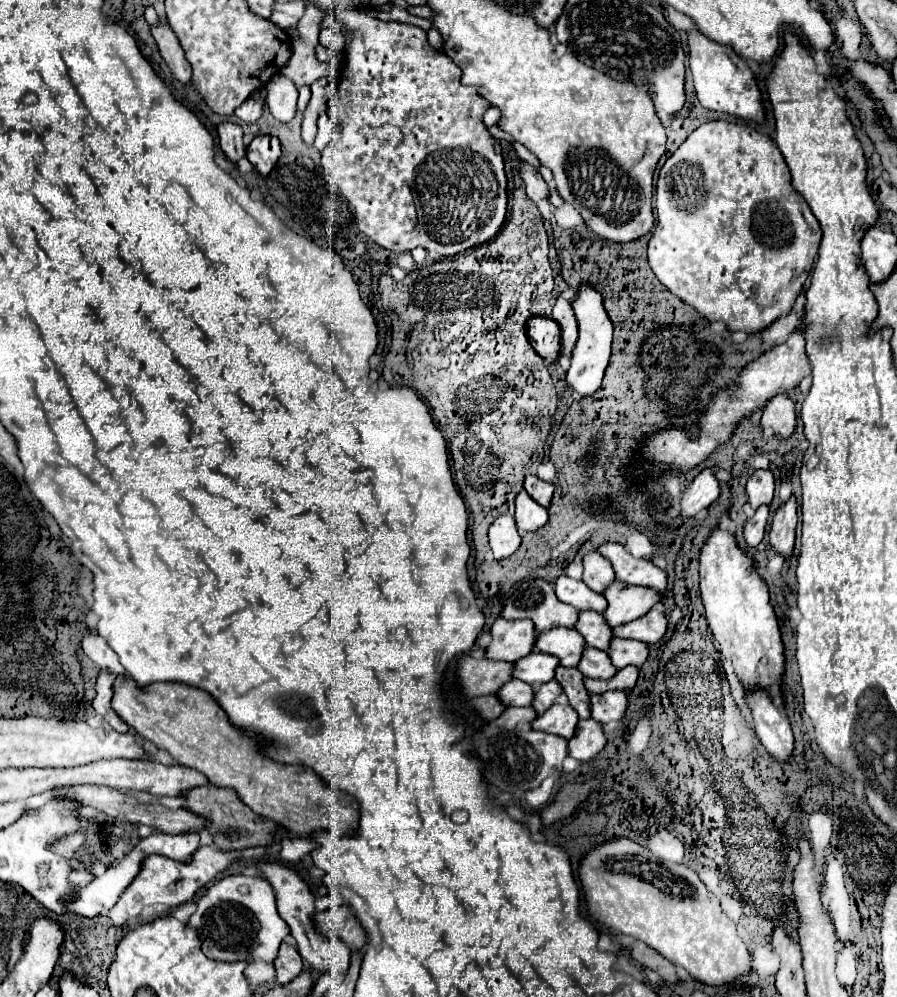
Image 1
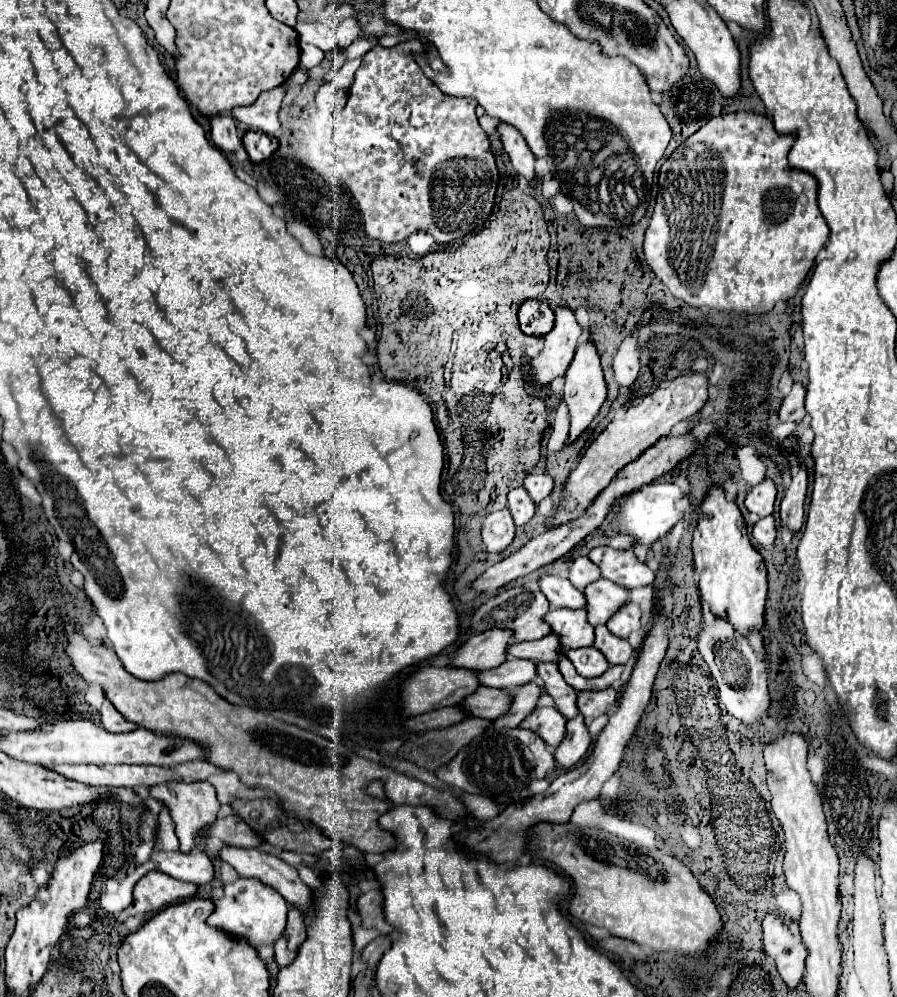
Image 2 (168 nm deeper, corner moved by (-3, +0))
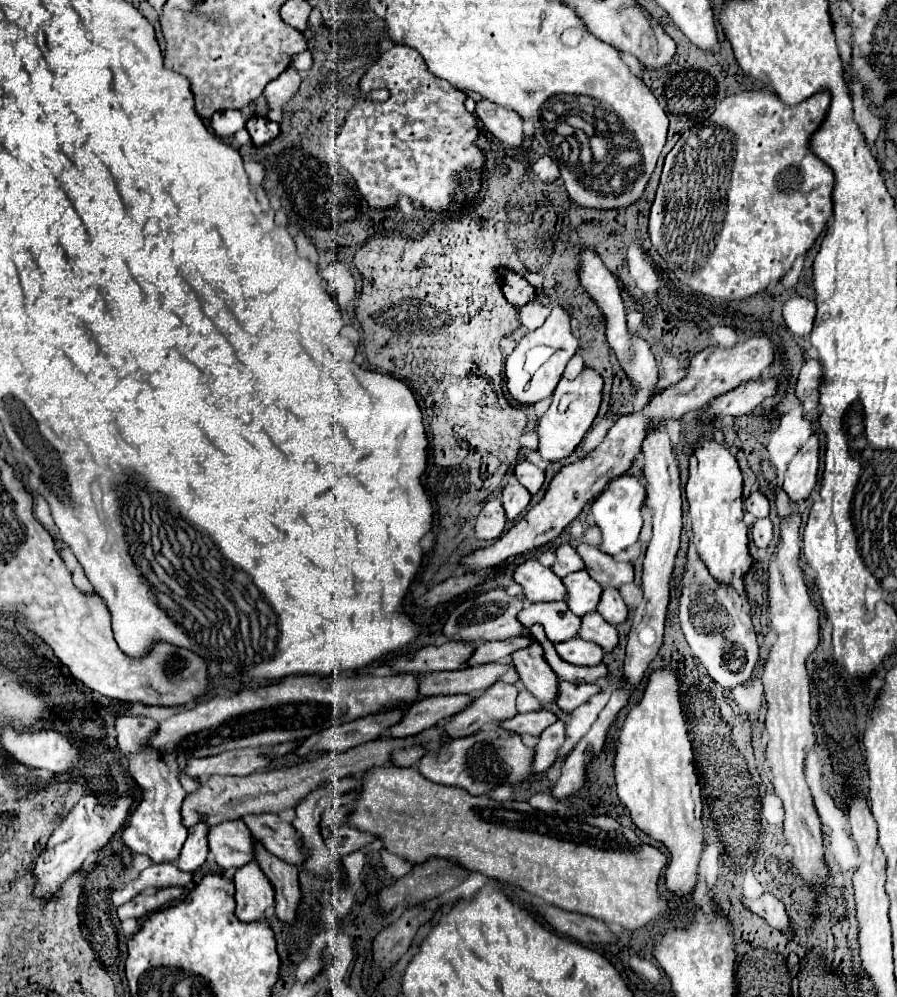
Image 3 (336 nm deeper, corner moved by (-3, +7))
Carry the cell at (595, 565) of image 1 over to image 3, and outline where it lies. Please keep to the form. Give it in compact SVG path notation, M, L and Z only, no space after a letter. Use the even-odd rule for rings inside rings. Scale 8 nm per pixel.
M562 545L562 547L558 547L556 555L558 555L558 559L556 559L556 563L552 565L552 571L554 571L558 577L564 579L566 575L584 569L584 559L576 553L574 547Z

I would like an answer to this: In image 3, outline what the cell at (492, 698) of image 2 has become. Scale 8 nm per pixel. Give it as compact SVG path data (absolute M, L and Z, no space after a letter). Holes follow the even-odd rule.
M434 695L420 699L418 703L408 707L404 721L400 721L400 725L394 725L394 729L390 729L388 733L392 737L416 735L422 729L428 729L438 721L446 721L454 713L460 713L472 701L474 701L472 695Z

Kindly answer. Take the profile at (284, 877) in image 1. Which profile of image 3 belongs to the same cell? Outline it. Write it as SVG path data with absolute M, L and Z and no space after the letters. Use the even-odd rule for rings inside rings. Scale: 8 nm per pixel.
M240 819L214 825L208 833L208 845L222 869L238 869L250 861L256 861L252 833Z

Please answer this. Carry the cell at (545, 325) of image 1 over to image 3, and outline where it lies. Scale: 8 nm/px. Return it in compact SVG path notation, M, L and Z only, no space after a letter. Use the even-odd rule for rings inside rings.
M504 273L504 295L514 307L524 307L536 299L536 289L516 273Z

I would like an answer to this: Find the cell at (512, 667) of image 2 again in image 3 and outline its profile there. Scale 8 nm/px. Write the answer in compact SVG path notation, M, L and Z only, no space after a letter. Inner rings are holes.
M486 663L476 667L462 667L458 671L428 673L420 683L420 699L430 695L452 695L452 693L482 693L492 687L500 675L504 675L512 663Z

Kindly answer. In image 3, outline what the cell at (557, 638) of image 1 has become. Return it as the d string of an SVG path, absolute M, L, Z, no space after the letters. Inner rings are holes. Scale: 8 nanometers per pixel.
M516 637L516 639L508 639L508 641L486 641L486 643L480 643L480 645L476 645L474 657L468 661L468 665L482 665L482 663L500 661L504 657L510 657L514 651L532 645L534 641L536 641L534 637Z

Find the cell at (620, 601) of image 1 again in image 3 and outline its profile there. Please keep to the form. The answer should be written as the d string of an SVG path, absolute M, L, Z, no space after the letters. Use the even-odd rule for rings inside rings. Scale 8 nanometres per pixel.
M576 571L564 579L564 585L568 589L566 603L576 615L586 615L596 611L600 597L602 597L602 585L596 583L588 571Z

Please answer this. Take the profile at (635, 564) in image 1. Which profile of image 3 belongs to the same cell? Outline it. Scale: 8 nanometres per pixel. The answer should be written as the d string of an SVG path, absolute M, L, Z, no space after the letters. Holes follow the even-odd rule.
M582 543L576 549L580 553L580 557L586 563L588 573L602 585L612 585L612 587L622 587L626 583L634 581L634 567L632 563L622 563L616 561L612 555L608 553L600 553L600 547Z

